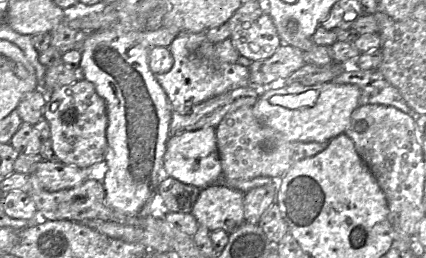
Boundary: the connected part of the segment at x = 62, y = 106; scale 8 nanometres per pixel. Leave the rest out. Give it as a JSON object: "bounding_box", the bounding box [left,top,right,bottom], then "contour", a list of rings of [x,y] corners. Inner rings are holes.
{"bounding_box":[43,78,107,168],"contour":[[[83,78],[51,91],[43,116],[49,123],[49,139],[56,161],[78,168],[89,168],[103,162],[107,149],[106,105],[91,82]]]}

